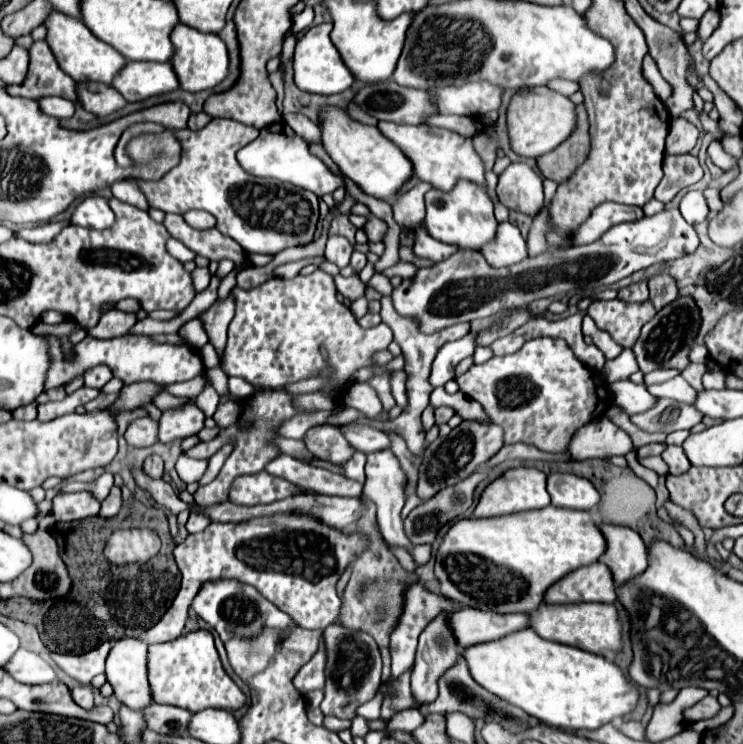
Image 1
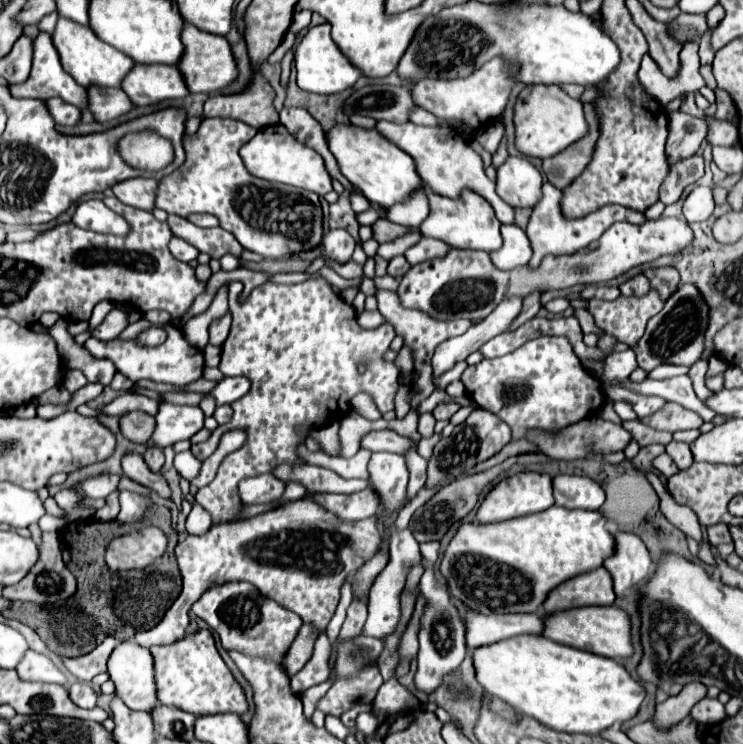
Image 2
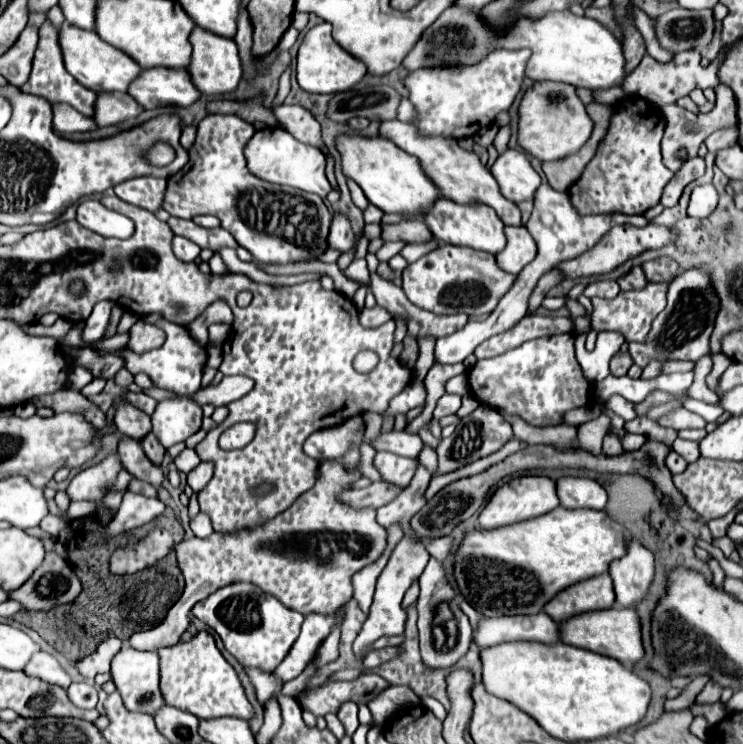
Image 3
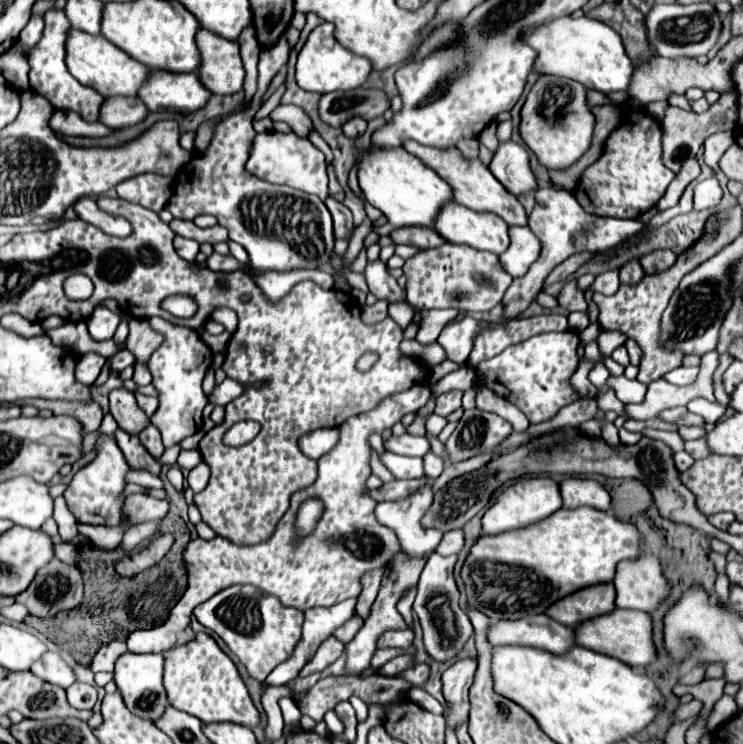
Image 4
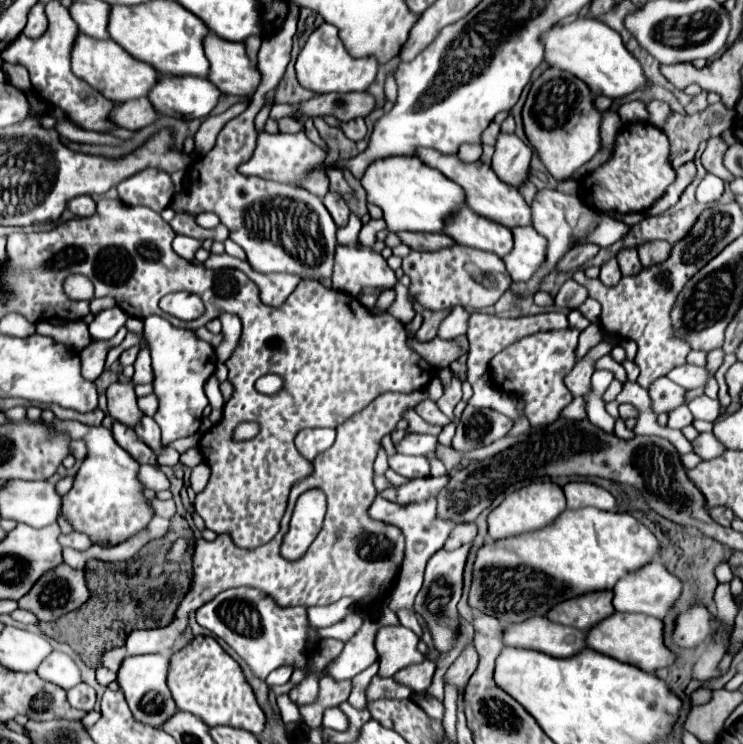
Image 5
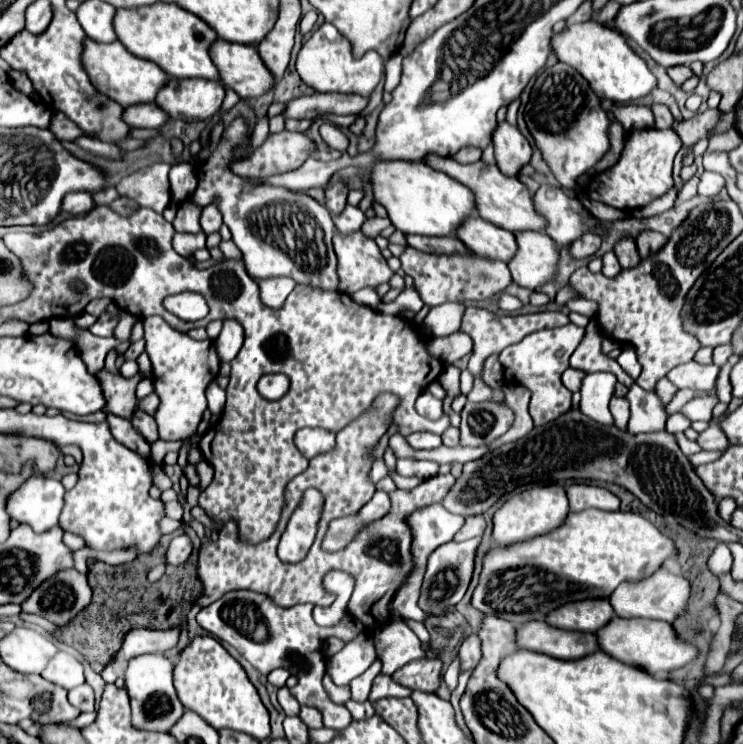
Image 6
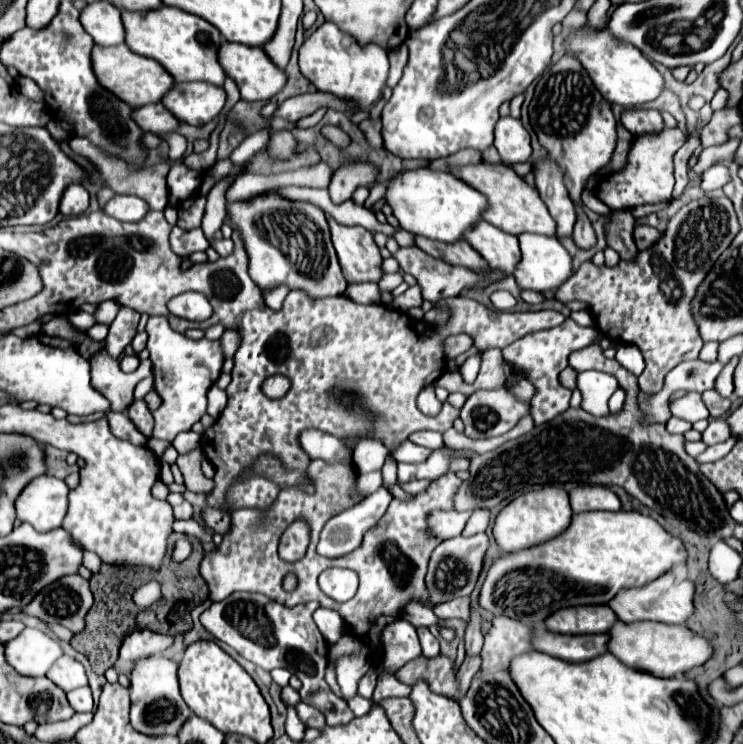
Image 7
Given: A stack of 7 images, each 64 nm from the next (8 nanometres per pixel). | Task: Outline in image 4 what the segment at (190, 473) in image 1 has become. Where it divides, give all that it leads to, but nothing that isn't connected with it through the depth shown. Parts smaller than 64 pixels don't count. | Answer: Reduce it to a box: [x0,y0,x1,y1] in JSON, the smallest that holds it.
[176,450,200,470]

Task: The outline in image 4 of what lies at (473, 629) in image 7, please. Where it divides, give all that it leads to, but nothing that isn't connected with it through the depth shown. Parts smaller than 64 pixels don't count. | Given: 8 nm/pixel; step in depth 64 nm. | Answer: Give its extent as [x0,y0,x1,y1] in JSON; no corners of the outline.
[442,658,476,726]

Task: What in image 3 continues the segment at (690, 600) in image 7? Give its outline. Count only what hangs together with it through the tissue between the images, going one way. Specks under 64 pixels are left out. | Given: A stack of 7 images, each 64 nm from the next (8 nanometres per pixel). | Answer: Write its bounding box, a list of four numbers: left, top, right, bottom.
[610,540,656,608]

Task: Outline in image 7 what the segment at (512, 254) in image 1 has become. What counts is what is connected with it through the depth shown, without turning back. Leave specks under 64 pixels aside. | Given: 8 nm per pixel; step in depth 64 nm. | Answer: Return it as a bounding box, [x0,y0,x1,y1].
[514,234,572,292]

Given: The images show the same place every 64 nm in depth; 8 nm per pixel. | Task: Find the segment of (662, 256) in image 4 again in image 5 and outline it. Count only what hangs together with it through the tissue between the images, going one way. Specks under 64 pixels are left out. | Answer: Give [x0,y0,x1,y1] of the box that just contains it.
[638,240,670,266]

